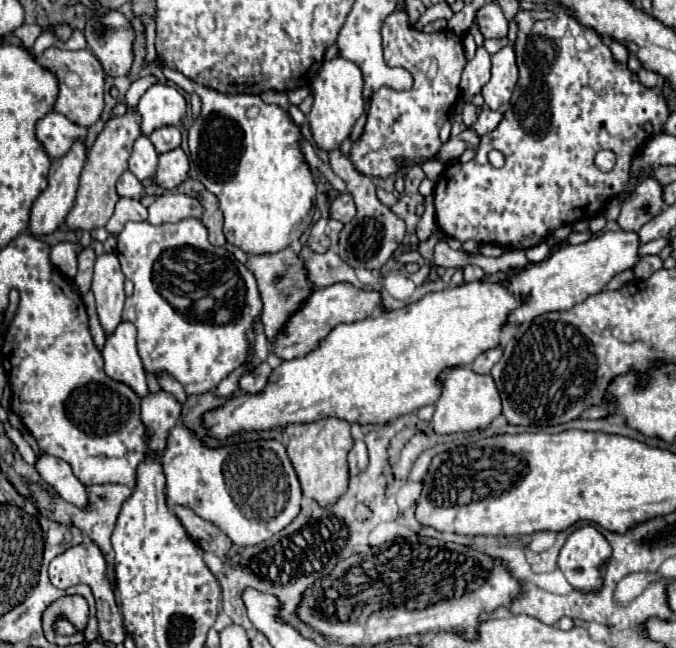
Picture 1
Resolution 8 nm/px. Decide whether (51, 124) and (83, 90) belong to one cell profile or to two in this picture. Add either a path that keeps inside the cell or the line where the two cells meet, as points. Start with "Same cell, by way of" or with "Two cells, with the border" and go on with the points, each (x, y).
Two cells, with the border (53, 111), (64, 114), (69, 120), (79, 124), (79, 126), (86, 126), (88, 128)

